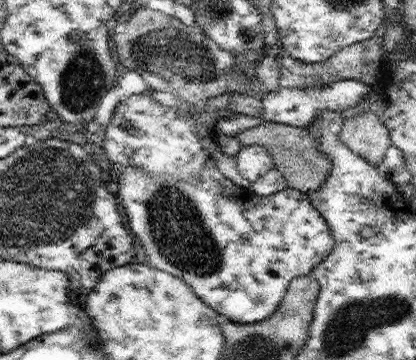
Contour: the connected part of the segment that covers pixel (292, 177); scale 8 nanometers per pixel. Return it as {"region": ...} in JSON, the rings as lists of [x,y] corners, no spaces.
{"region":[[[266,120],[256,127],[240,130],[235,136],[242,146],[256,144],[265,147],[274,158],[275,167],[284,176],[288,188],[302,193],[316,191],[330,173],[331,161],[319,148],[319,139],[315,139],[306,127],[286,126]]]}

